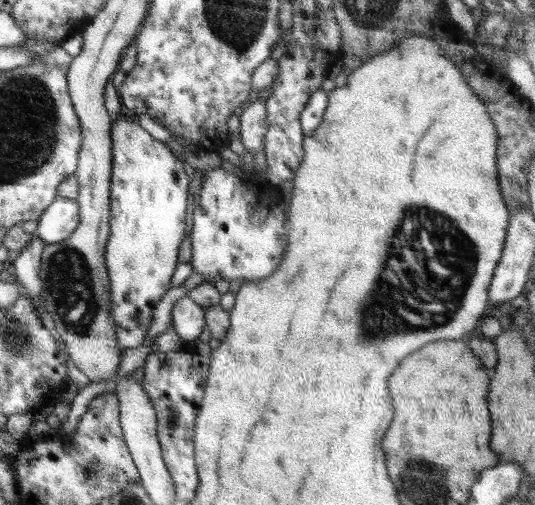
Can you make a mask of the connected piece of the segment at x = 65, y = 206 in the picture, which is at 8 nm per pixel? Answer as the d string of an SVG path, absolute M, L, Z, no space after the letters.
M57 197L38 221L35 234L43 244L64 242L79 226L79 204L74 199Z

